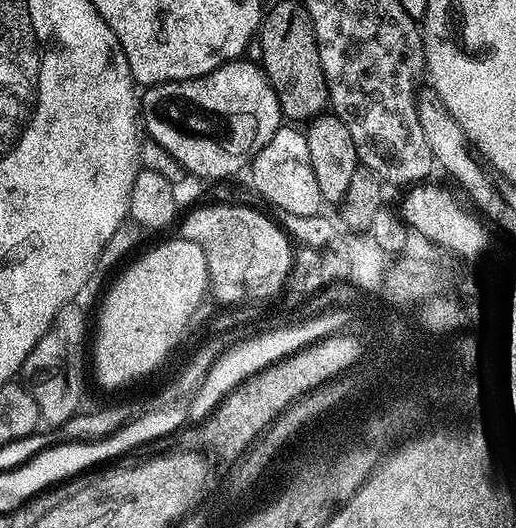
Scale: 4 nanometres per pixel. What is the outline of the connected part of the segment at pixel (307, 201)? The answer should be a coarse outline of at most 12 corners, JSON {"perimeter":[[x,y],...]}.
{"perimeter":[[282,127],[253,157],[273,209],[321,213],[307,139]]}

